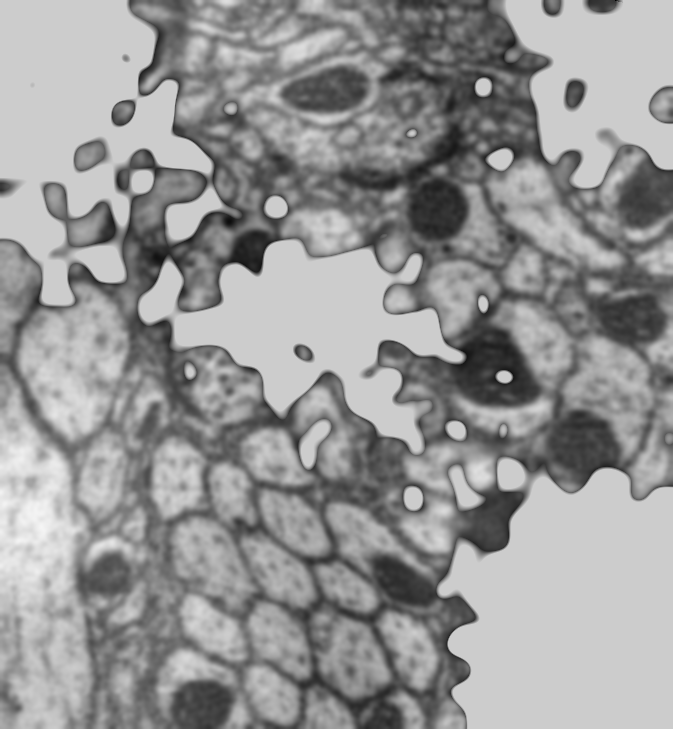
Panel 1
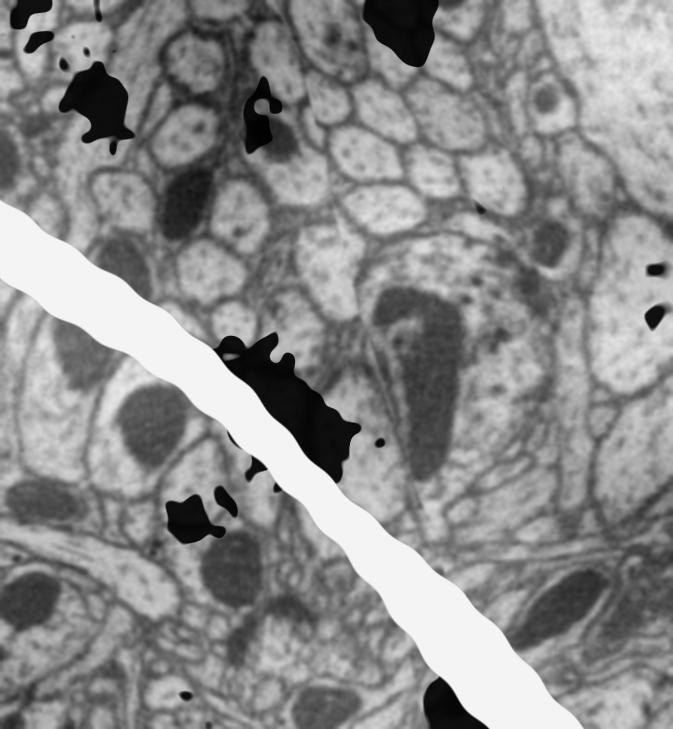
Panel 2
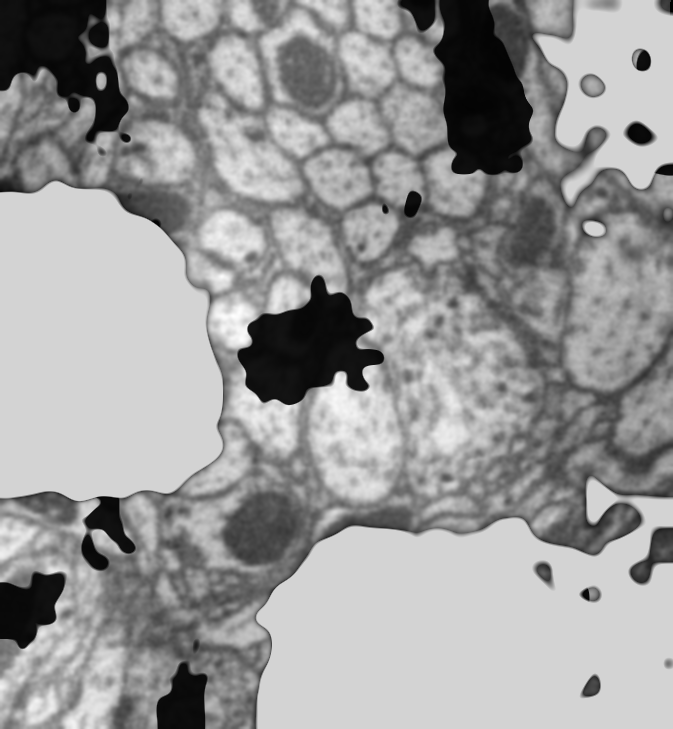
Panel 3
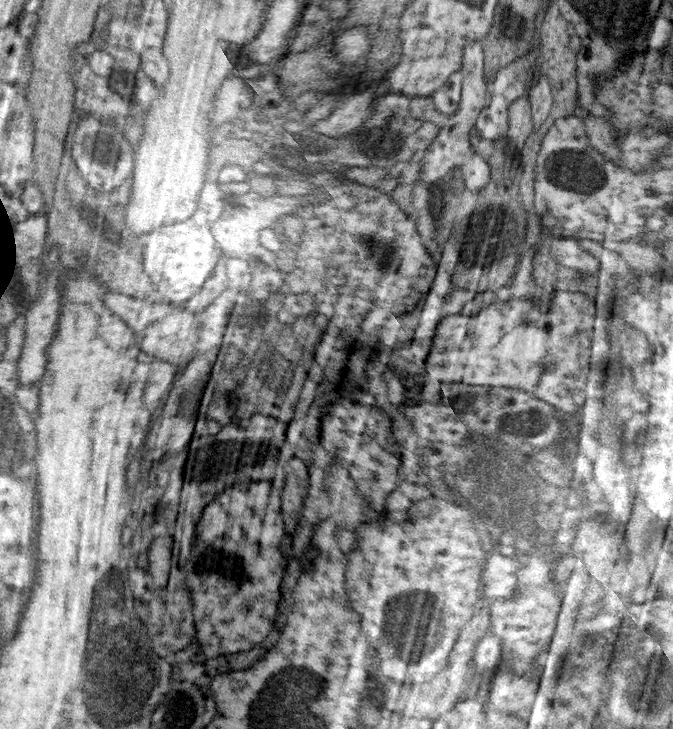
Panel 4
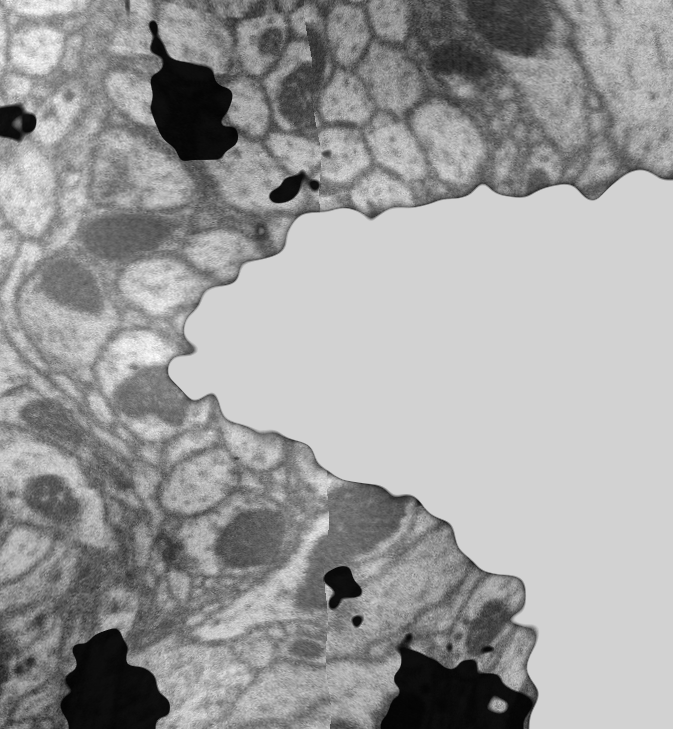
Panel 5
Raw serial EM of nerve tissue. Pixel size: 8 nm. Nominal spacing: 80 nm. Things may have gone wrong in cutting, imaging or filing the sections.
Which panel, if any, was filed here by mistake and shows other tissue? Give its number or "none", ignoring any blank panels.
4

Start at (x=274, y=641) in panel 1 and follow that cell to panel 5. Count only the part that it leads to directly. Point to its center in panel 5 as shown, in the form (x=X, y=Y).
(x=350, y=39)

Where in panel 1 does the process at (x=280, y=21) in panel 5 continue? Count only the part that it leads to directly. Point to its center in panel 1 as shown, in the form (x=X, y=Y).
(x=393, y=728)

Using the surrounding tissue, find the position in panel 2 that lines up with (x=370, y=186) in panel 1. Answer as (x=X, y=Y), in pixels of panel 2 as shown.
(x=292, y=599)

